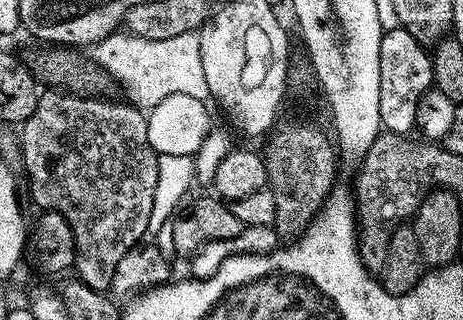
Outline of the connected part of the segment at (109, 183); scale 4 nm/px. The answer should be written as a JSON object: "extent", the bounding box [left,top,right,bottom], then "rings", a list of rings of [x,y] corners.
{"extent":[20,89,160,293],"rings":[[[46,89],[39,94],[36,113],[28,117],[26,122],[20,127],[21,144],[21,166],[26,166],[26,175],[30,178],[30,195],[34,198],[36,206],[45,211],[59,211],[67,219],[75,237],[75,261],[73,270],[78,271],[77,278],[84,285],[91,289],[103,293],[110,291],[112,285],[113,273],[116,265],[119,265],[120,259],[124,257],[129,250],[138,244],[141,244],[148,235],[148,221],[152,214],[153,198],[156,192],[157,177],[160,174],[158,170],[159,154],[154,151],[148,141],[147,116],[139,108],[131,105],[129,102],[113,103],[110,99],[90,99],[86,93],[71,93],[66,89]]]}

